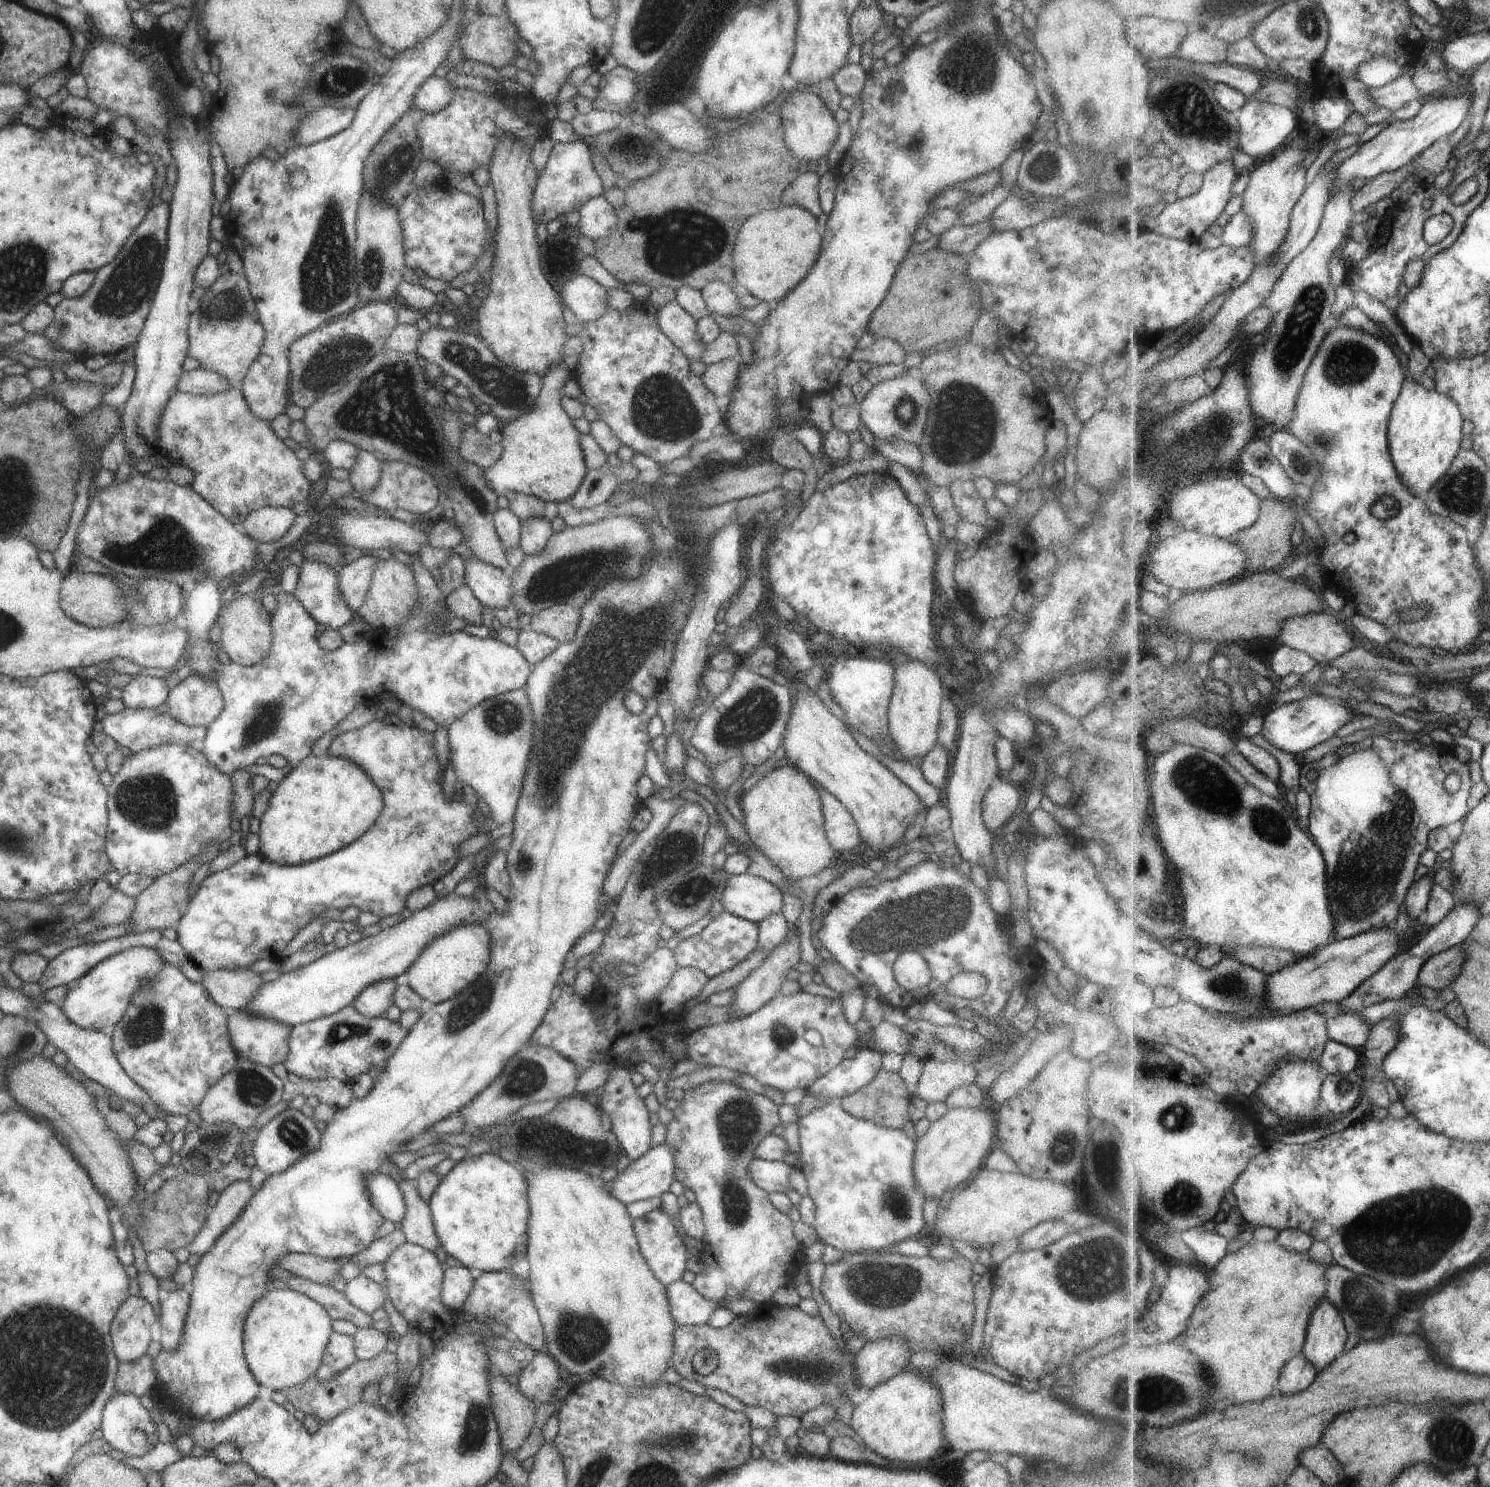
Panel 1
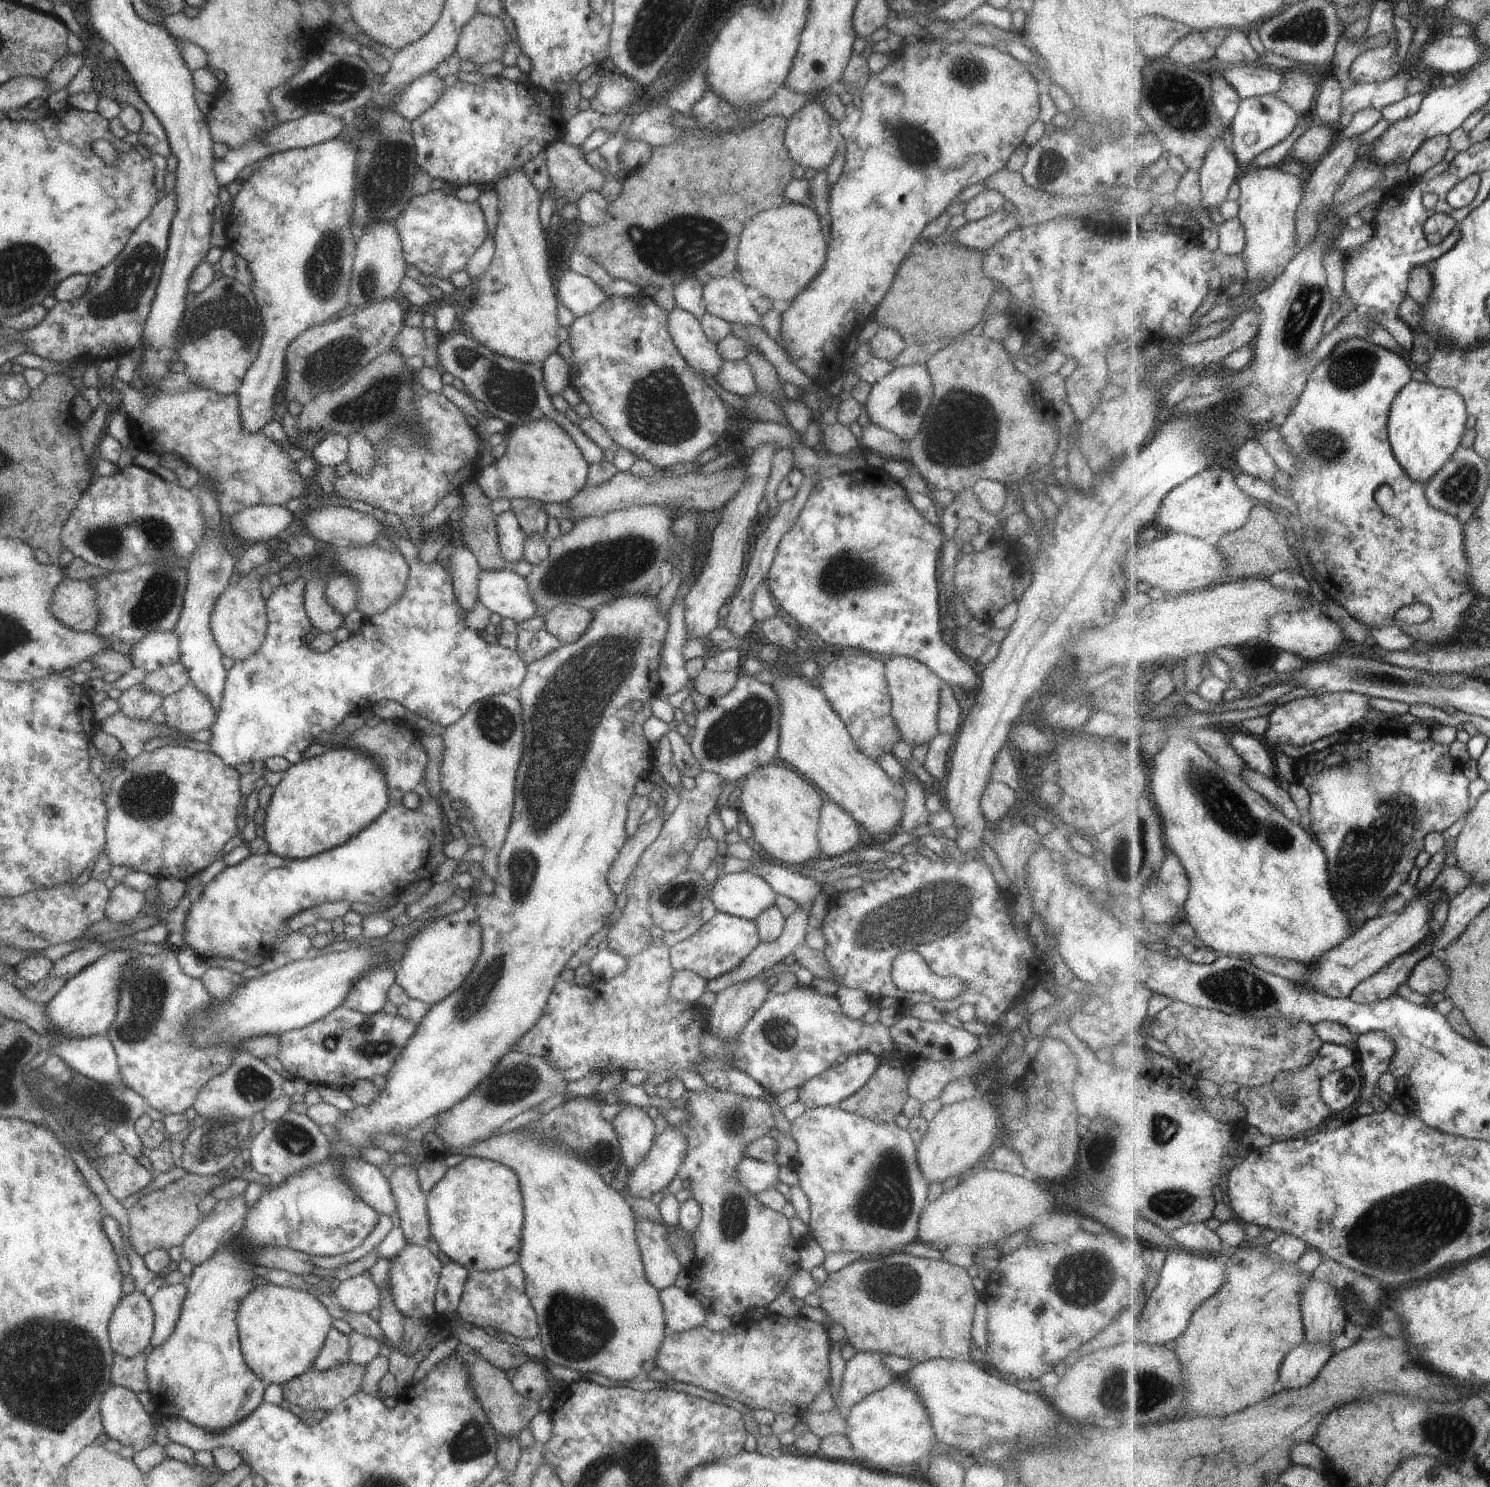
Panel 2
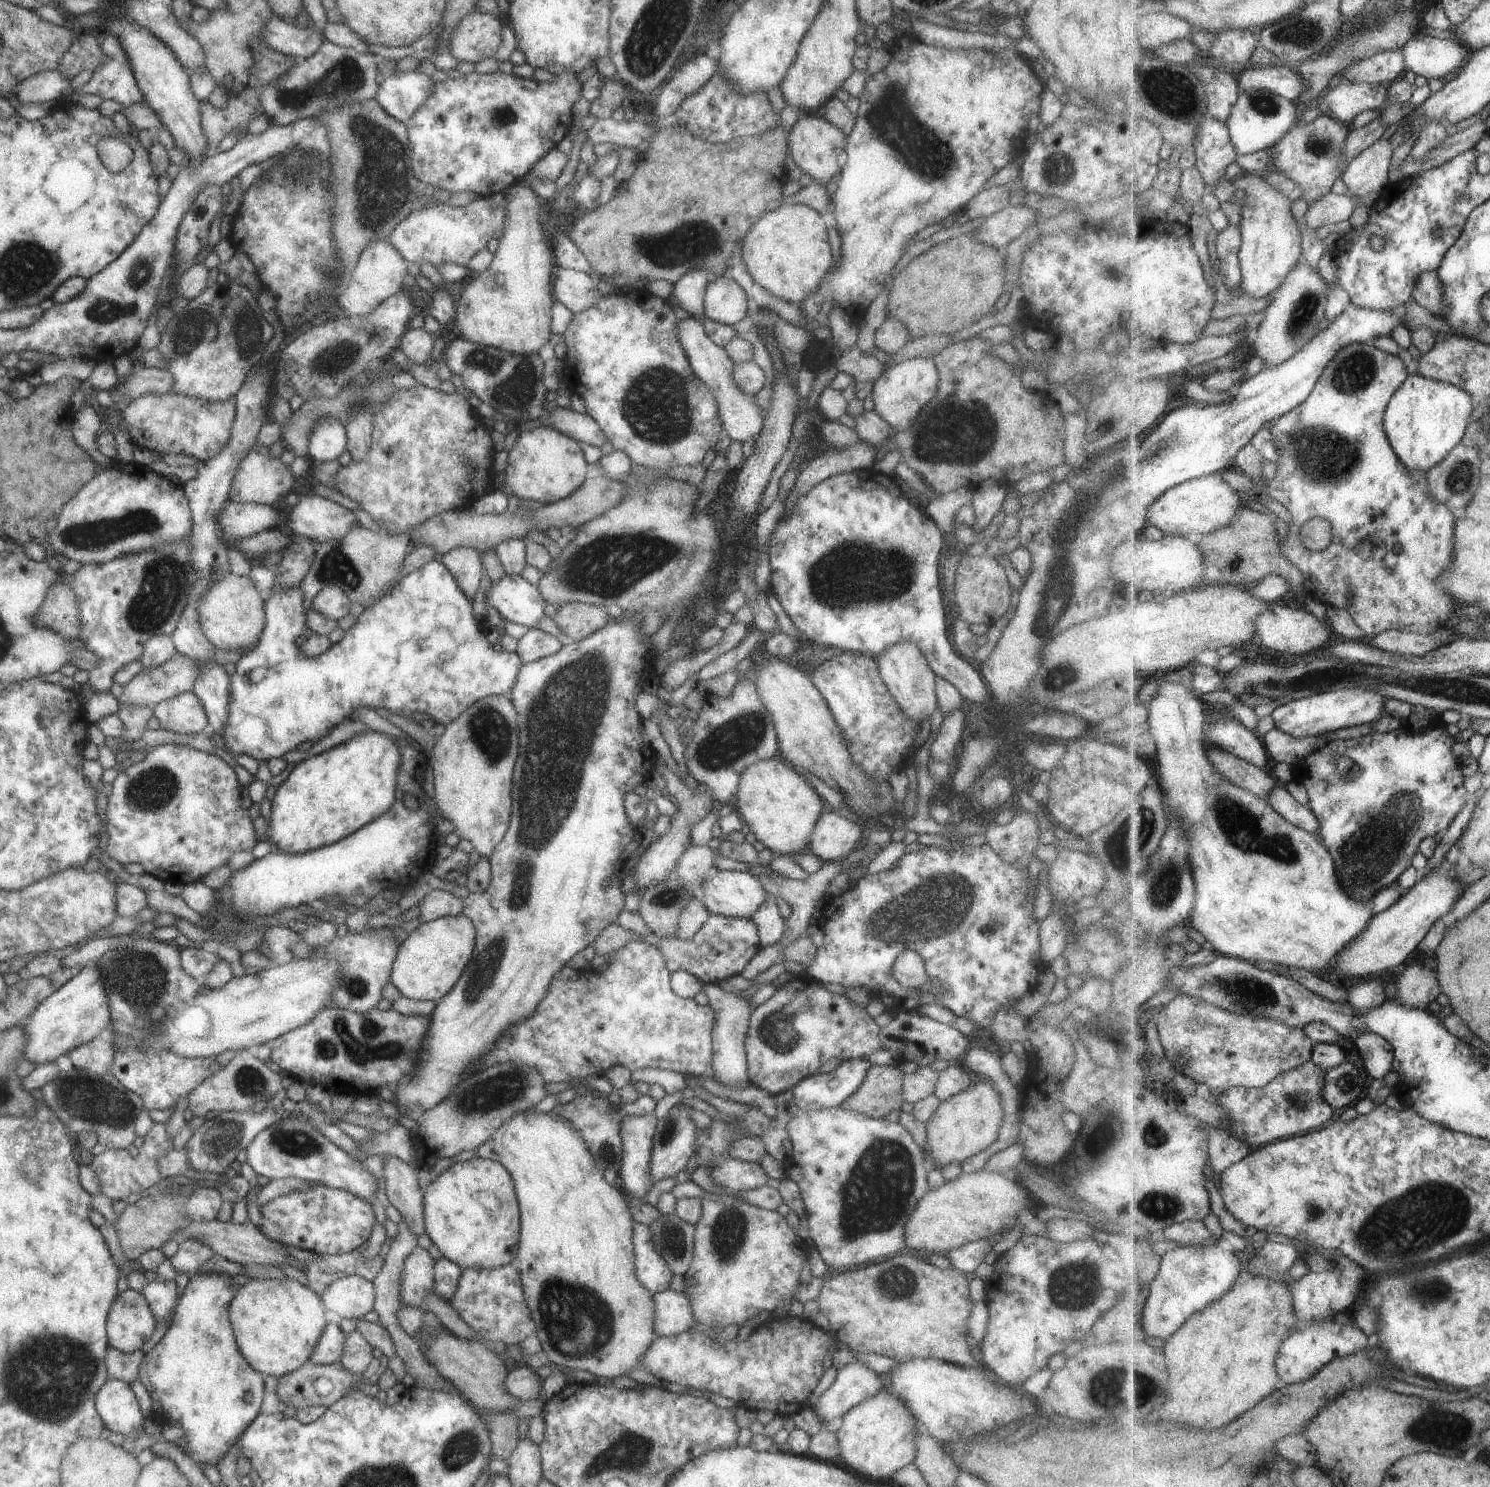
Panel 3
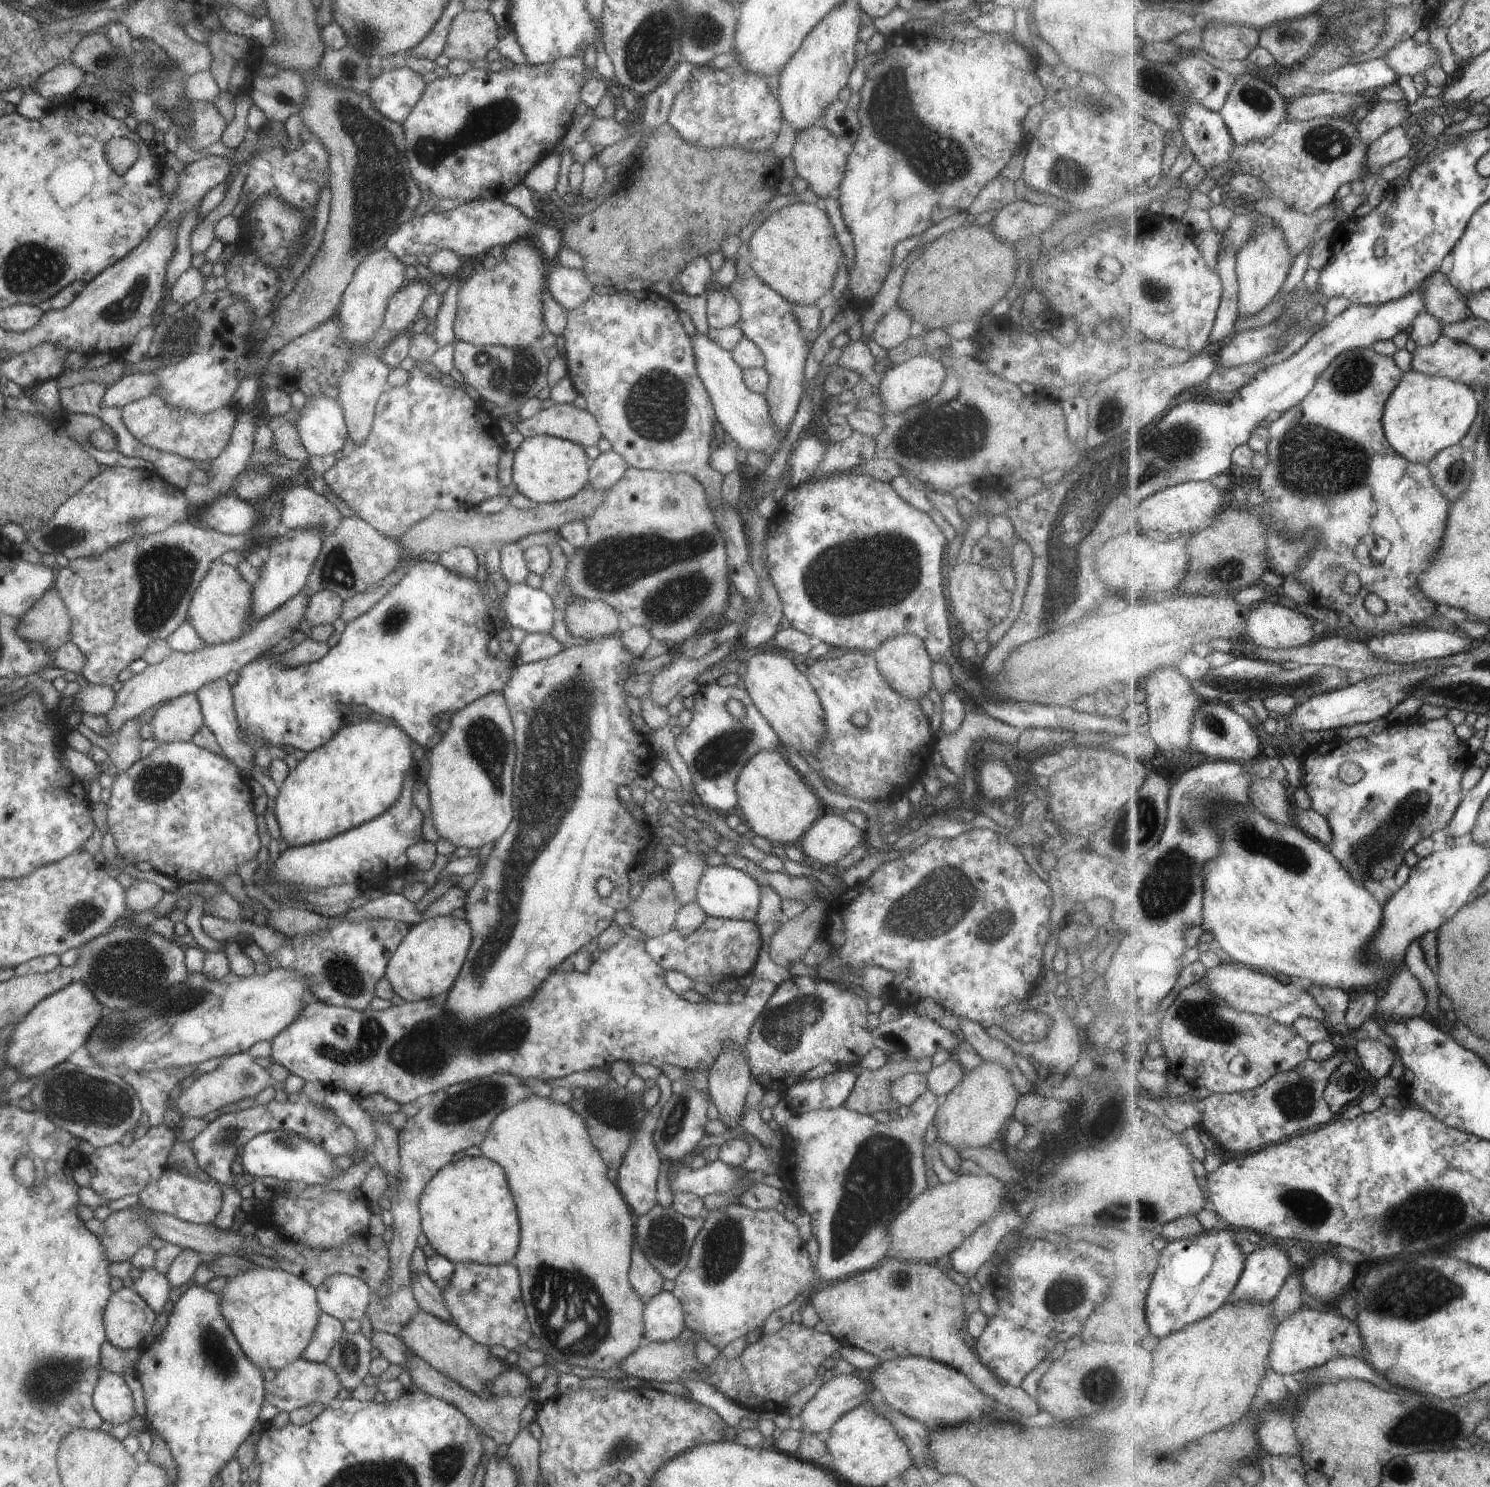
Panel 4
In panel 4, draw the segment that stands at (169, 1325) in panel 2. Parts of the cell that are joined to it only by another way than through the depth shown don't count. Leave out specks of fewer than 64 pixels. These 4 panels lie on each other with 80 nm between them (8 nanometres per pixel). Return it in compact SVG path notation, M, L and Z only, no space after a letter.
M148 1268L134 1271L132 1279L131 1288L155 1314L160 1314L172 1289L168 1278L161 1273L155 1272L155 1269Z

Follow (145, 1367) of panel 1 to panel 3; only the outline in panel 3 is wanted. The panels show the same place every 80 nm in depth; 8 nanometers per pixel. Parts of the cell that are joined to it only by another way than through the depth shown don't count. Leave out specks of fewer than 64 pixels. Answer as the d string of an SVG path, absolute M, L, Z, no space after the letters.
M108 1346L104 1354L107 1378L117 1379L126 1382L128 1385L138 1380L138 1366L142 1355L141 1349L132 1353L122 1353Z

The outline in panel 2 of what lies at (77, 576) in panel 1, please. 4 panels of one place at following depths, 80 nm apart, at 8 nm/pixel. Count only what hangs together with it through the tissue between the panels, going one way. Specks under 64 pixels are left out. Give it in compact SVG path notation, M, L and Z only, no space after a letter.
M65 576L61 583L53 588L53 594L49 598L49 612L53 620L59 620L59 624L71 628L73 632L89 631L95 626L93 606L95 592L87 584L87 580L71 580Z

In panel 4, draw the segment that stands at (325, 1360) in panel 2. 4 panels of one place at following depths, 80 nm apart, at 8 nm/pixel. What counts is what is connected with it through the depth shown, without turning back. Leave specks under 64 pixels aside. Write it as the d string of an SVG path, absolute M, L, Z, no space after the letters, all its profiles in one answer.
M321 1313L315 1330L303 1350L302 1357L309 1362L324 1363L343 1331L340 1320Z

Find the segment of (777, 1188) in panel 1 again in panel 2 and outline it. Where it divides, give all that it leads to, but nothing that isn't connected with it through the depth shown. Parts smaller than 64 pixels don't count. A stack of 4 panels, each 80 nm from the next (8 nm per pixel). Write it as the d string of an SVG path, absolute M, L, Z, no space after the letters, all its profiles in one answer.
M742 1157L735 1166L735 1180L739 1188L745 1188L747 1192L755 1194L765 1188L774 1188L778 1182L777 1172L779 1166L776 1163L769 1164Z

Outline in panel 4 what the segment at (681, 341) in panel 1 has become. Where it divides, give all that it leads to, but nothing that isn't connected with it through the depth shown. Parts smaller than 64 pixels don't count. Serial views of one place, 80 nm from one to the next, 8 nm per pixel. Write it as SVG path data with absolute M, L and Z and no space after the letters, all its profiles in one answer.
M696 331L688 336L688 339L692 348L695 372L708 394L720 435L731 440L744 451L773 454L781 446L786 432L783 433L773 426L763 394L758 395L745 388L742 370L733 362L728 350L713 344L707 335Z

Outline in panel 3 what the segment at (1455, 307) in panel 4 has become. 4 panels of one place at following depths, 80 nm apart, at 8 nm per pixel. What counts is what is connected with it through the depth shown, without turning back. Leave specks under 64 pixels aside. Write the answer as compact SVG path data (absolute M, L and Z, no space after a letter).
M1427 271L1418 276L1417 287L1413 291L1413 299L1429 312L1439 317L1446 309L1444 303L1445 285L1435 271Z

